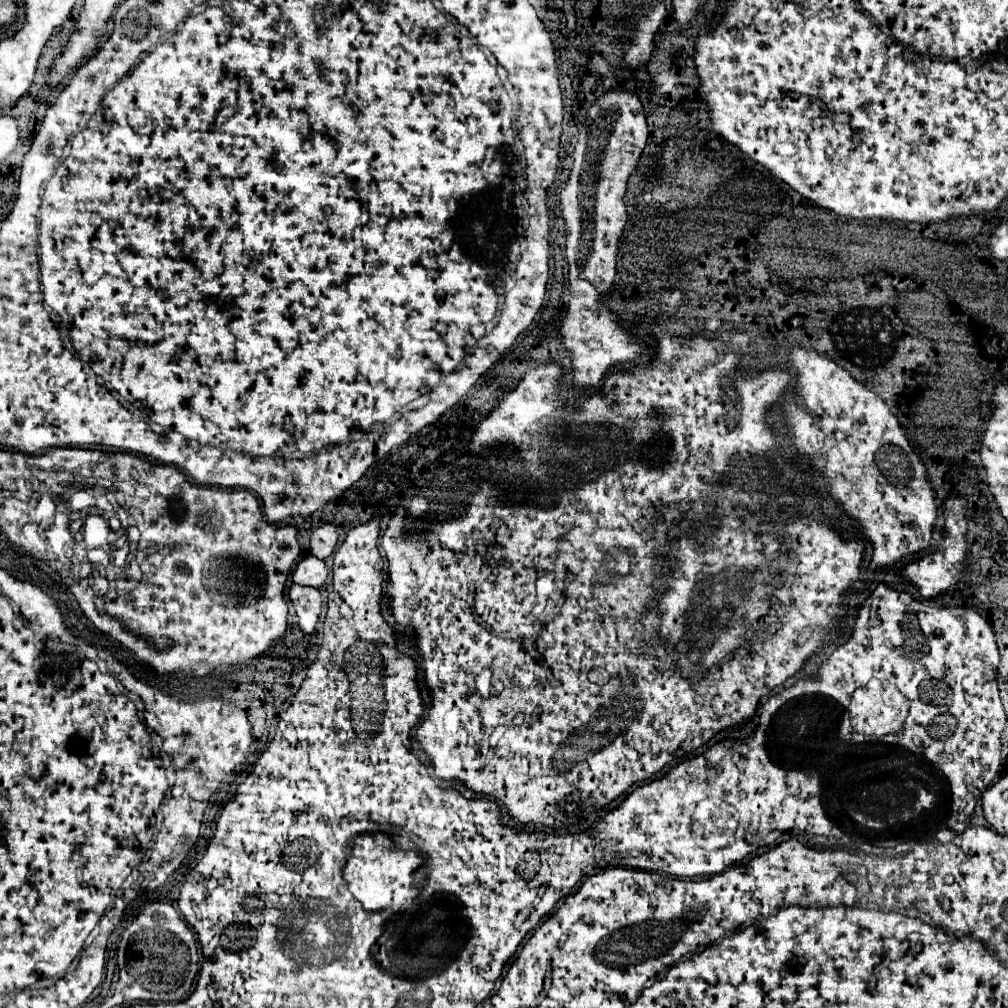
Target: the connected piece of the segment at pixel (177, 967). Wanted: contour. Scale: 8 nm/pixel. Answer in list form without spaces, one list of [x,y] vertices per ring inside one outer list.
[[[148,903],[130,925],[114,929],[106,941],[102,981],[112,995],[112,1007],[132,1001],[182,1001],[188,997],[196,973],[198,949],[193,930],[170,903]]]

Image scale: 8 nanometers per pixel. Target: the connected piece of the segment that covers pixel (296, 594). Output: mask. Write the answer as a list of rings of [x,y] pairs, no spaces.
[[[292,585],[288,591],[288,597],[294,605],[294,611],[298,615],[298,625],[304,633],[312,633],[318,617],[320,617],[320,609],[322,609],[322,595],[316,587],[304,587],[304,585]]]

